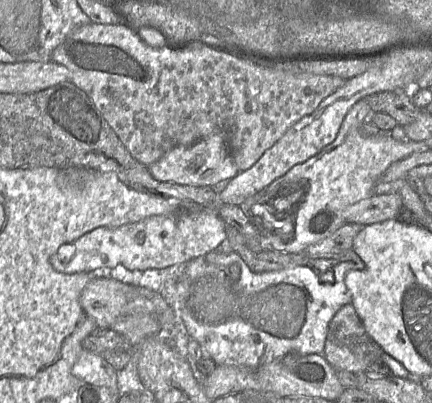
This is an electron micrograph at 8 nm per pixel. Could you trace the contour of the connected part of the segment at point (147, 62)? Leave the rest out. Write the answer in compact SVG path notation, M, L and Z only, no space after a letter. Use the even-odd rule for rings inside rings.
M90 23L76 28L54 49L52 61L65 66L71 72L71 81L87 93L131 155L140 163L150 166L176 146L188 146L211 135L223 135L238 172L246 171L253 166L263 153L272 147L294 123L314 111L324 98L340 88L347 80L332 75L287 72L274 68L274 66L267 66L227 54L200 41L196 41L182 50L171 45L154 48L147 45L137 32L133 32L121 24Z

